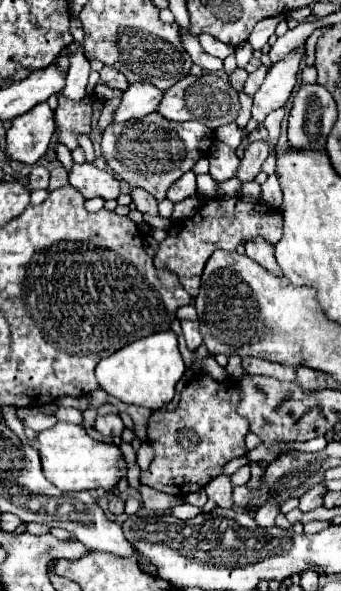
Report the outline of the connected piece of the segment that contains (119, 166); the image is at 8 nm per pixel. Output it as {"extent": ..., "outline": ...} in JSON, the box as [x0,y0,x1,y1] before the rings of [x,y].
{"extent":[102,113,214,201],"outline":[[[150,113],[140,119],[130,119],[126,123],[110,123],[102,133],[102,155],[110,169],[124,181],[128,181],[132,187],[140,187],[154,195],[158,201],[166,199],[168,189],[194,167],[194,163],[208,155],[210,145],[214,141],[214,131],[198,121],[186,121],[186,123],[174,123],[162,117],[160,113]]]}

